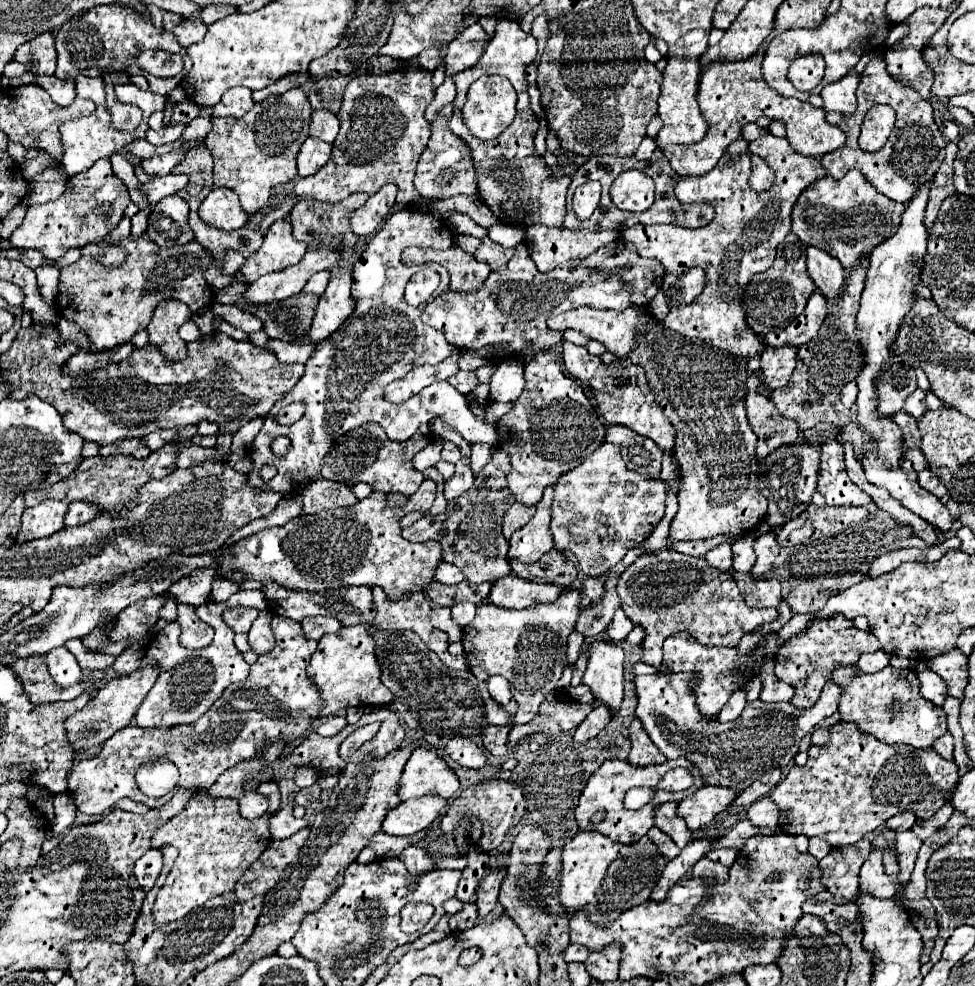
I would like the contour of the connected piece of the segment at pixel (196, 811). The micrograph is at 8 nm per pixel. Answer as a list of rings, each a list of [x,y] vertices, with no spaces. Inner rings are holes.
[[[198,794],[190,800],[182,814],[160,826],[152,834],[150,848],[160,848],[172,844],[178,848],[178,858],[168,874],[164,886],[154,902],[156,922],[172,922],[186,916],[190,910],[202,906],[208,898],[222,896],[234,890],[238,878],[260,858],[260,852],[268,848],[270,830],[268,818],[274,810],[268,810],[262,818],[244,820],[238,812],[238,802],[234,798],[210,798],[208,794]]]

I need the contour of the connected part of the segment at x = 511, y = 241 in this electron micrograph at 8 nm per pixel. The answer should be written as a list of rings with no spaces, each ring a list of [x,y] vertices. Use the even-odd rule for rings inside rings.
[[[494,224],[488,228],[488,236],[494,242],[500,242],[502,246],[510,248],[518,242],[524,242],[524,230],[522,228],[514,228],[514,226],[506,226],[506,224]]]

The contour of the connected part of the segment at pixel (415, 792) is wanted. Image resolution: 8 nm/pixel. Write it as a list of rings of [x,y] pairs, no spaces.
[[[416,748],[404,766],[400,776],[400,802],[412,796],[438,794],[450,800],[460,788],[456,774],[448,764],[434,752],[426,748]]]

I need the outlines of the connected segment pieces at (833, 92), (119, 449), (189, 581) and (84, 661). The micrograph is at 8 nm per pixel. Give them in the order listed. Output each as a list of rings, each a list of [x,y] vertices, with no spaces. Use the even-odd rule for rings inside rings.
[[[852,70],[848,76],[840,78],[838,82],[832,82],[824,86],[820,92],[824,100],[824,110],[826,112],[838,112],[842,116],[852,116],[856,114],[856,88],[858,88],[860,76]]]
[[[142,438],[136,440],[124,440],[124,442],[116,442],[112,446],[102,446],[100,448],[102,456],[114,456],[114,454],[124,454],[124,456],[134,456],[134,458],[146,458],[150,454],[148,446],[144,446]]]
[[[210,566],[204,570],[194,570],[192,574],[188,574],[188,578],[180,578],[178,582],[174,582],[170,592],[174,594],[176,602],[200,606],[200,604],[208,602],[214,574],[216,574],[216,566]]]
[[[74,638],[66,642],[66,648],[76,656],[78,664],[82,668],[88,668],[88,670],[106,670],[116,660],[116,656],[110,656],[110,654],[100,654],[100,652],[98,654],[92,654],[92,652],[88,652],[82,646],[82,642],[80,640],[74,640]]]

